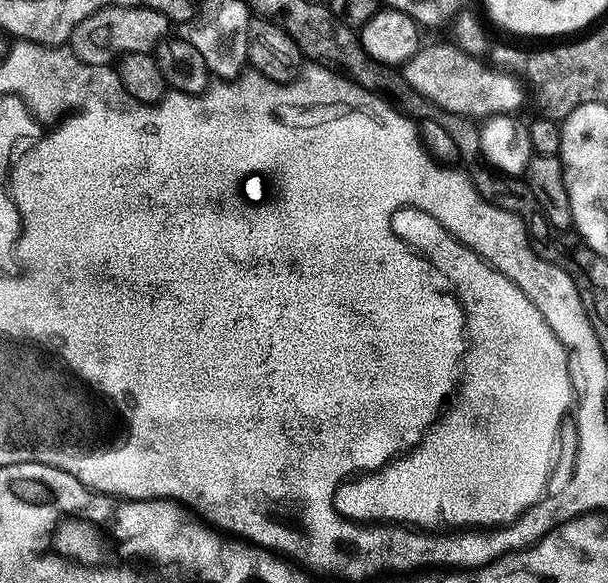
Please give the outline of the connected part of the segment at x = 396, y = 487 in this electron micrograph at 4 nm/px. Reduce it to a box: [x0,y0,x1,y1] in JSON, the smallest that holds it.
[332,206,574,532]

